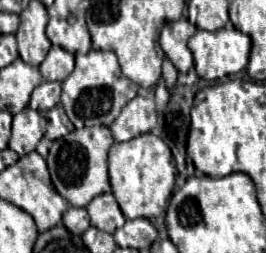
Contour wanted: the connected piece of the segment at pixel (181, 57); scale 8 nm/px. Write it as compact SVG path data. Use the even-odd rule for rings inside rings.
M178 19L166 23L160 33L160 47L164 49L166 57L176 65L178 71L186 73L192 67L192 53L188 49L188 39L196 33L196 27L188 19Z

